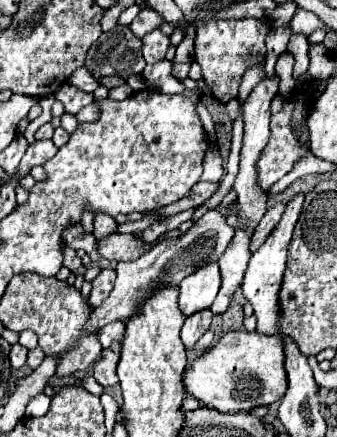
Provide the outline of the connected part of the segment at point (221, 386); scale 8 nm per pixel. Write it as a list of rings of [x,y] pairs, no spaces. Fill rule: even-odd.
[[[226,332],[212,348],[208,348],[184,370],[184,390],[204,406],[218,412],[248,412],[256,406],[268,406],[284,396],[286,384],[284,342],[276,340],[276,336],[260,336],[260,332]]]

